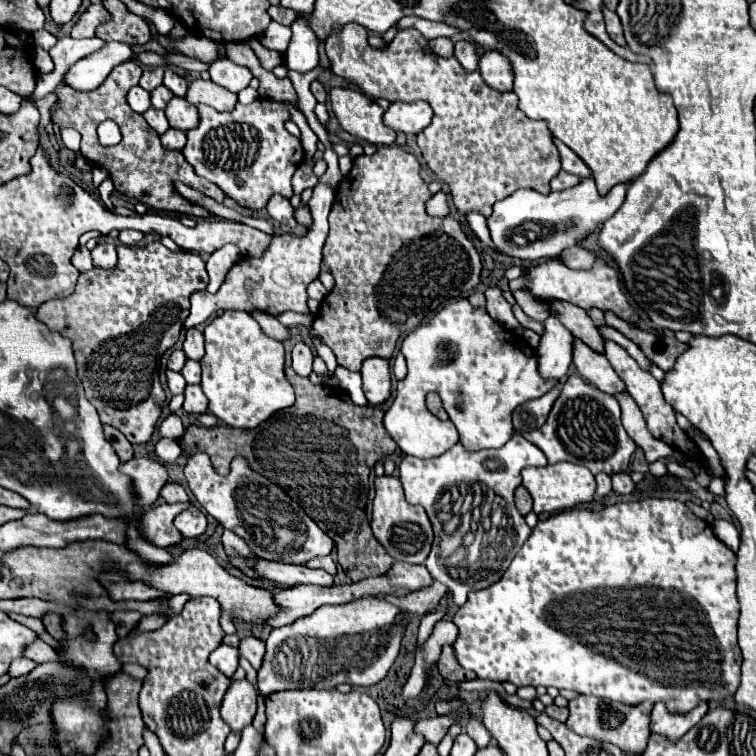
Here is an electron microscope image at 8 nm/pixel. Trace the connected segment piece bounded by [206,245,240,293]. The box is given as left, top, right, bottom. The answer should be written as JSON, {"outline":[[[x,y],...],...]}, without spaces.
{"outline":[[[224,245],[214,255],[210,255],[210,259],[206,263],[206,269],[210,275],[210,283],[208,283],[210,293],[214,293],[222,285],[226,273],[230,271],[230,265],[234,265],[234,261],[238,261],[238,257],[240,257],[240,249],[236,245]]]}

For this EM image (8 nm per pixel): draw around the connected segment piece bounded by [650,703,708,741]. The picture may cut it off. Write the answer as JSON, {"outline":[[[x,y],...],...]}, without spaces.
{"outline":[[[656,703],[652,709],[650,731],[658,733],[670,741],[678,741],[688,729],[692,729],[708,711],[706,703],[700,703],[686,715],[672,715],[664,703]]]}

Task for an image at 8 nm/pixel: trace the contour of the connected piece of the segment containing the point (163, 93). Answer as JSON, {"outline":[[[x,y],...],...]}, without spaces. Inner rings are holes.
{"outline":[[[164,85],[156,87],[150,95],[152,95],[152,107],[154,107],[154,109],[164,109],[164,107],[168,105],[168,101],[174,97],[174,95],[170,93],[170,89],[166,89]]]}

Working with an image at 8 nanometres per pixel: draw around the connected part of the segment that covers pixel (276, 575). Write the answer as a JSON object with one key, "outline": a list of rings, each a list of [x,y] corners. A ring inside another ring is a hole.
{"outline":[[[252,557],[252,569],[256,575],[272,579],[282,585],[332,585],[332,575],[322,569],[310,569],[306,565],[288,565],[276,561],[262,561],[260,557]]]}

